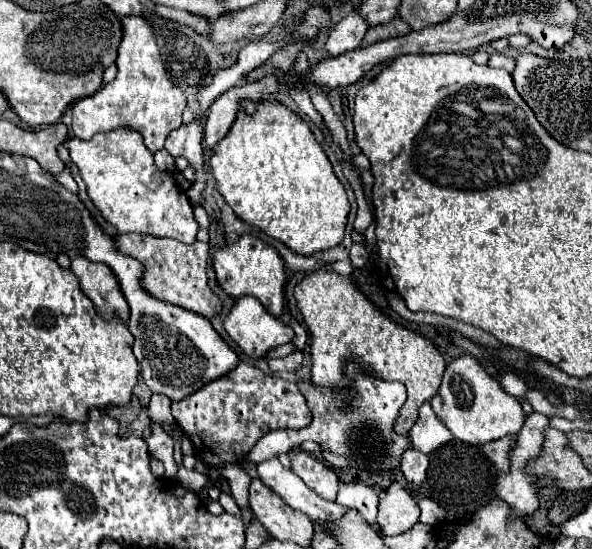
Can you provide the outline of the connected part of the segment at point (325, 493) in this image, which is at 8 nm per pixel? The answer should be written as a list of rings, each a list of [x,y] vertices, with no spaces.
[[[295,448],[289,454],[289,460],[291,460],[293,472],[311,490],[315,490],[325,500],[335,500],[335,496],[337,496],[337,476],[329,466],[325,466],[319,458],[315,458],[313,454],[307,454],[301,448]]]

